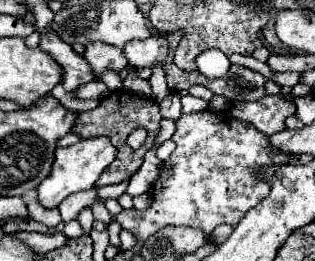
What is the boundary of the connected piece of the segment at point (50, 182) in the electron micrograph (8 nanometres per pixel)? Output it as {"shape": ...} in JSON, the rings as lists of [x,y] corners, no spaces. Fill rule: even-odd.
{"shape":[[[89,137],[89,139],[83,139],[69,147],[57,147],[51,175],[37,187],[37,191],[39,191],[37,199],[45,207],[57,207],[71,193],[79,193],[79,191],[87,191],[87,189],[95,187],[95,181],[99,179],[103,169],[115,159],[115,155],[117,155],[117,149],[113,147],[111,139],[107,139],[107,137]]]}

